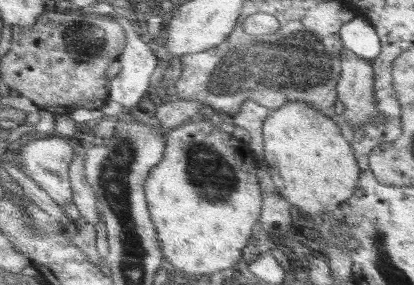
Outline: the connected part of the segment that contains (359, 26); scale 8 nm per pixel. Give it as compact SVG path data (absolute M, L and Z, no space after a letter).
M354 17L341 25L338 35L343 48L368 61L378 57L382 49L376 28L364 17Z

